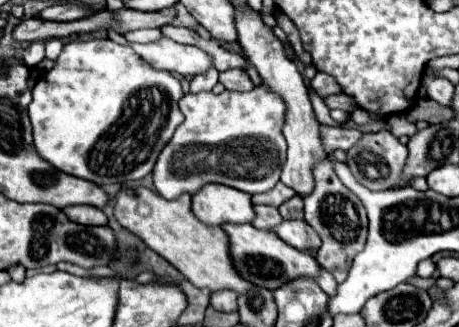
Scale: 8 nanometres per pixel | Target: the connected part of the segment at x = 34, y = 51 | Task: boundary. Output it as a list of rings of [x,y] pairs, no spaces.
[[[41,40],[29,44],[23,52],[23,64],[29,66],[29,68],[37,66],[43,58],[45,58],[45,42],[41,42]]]

